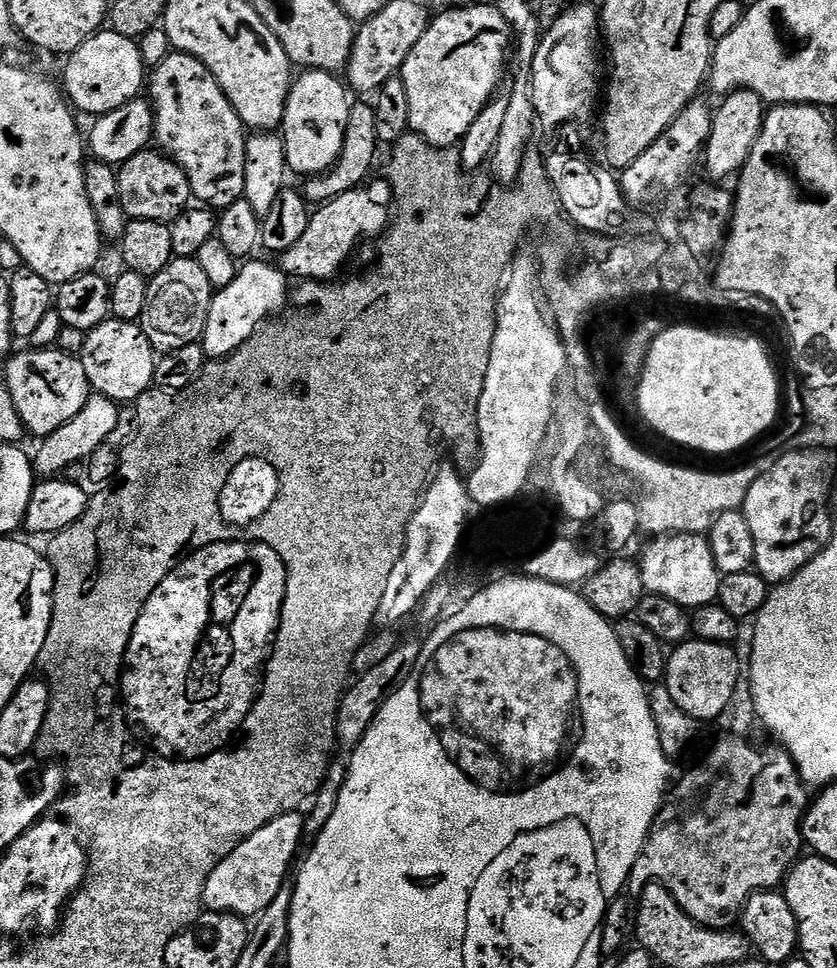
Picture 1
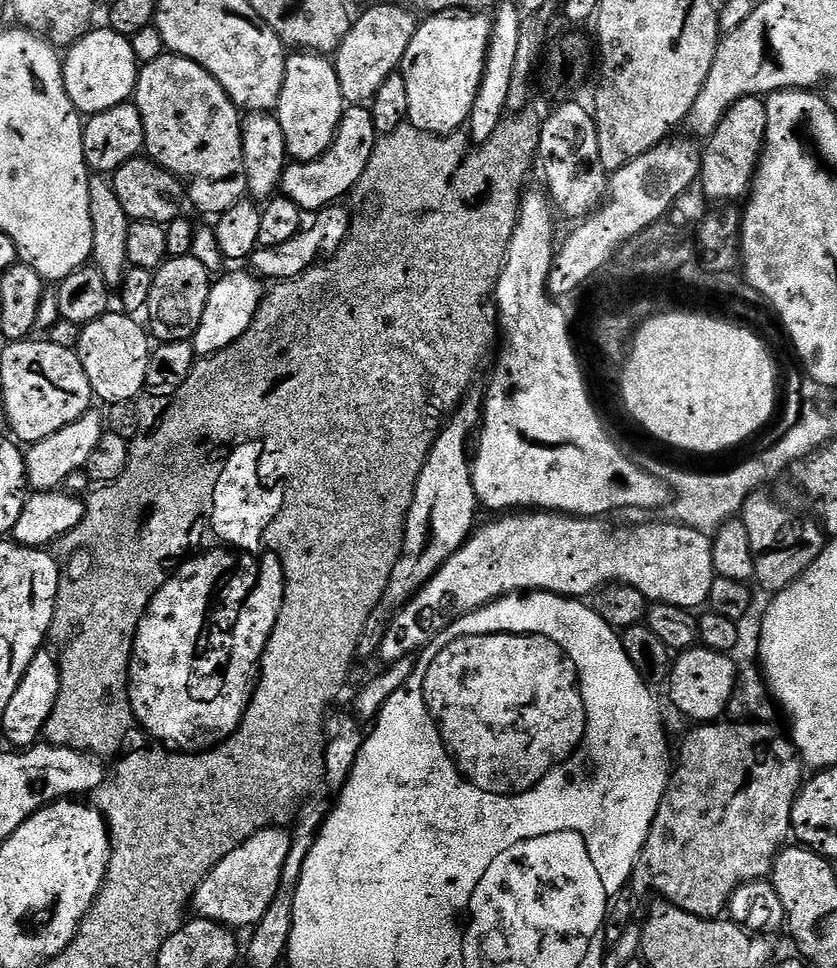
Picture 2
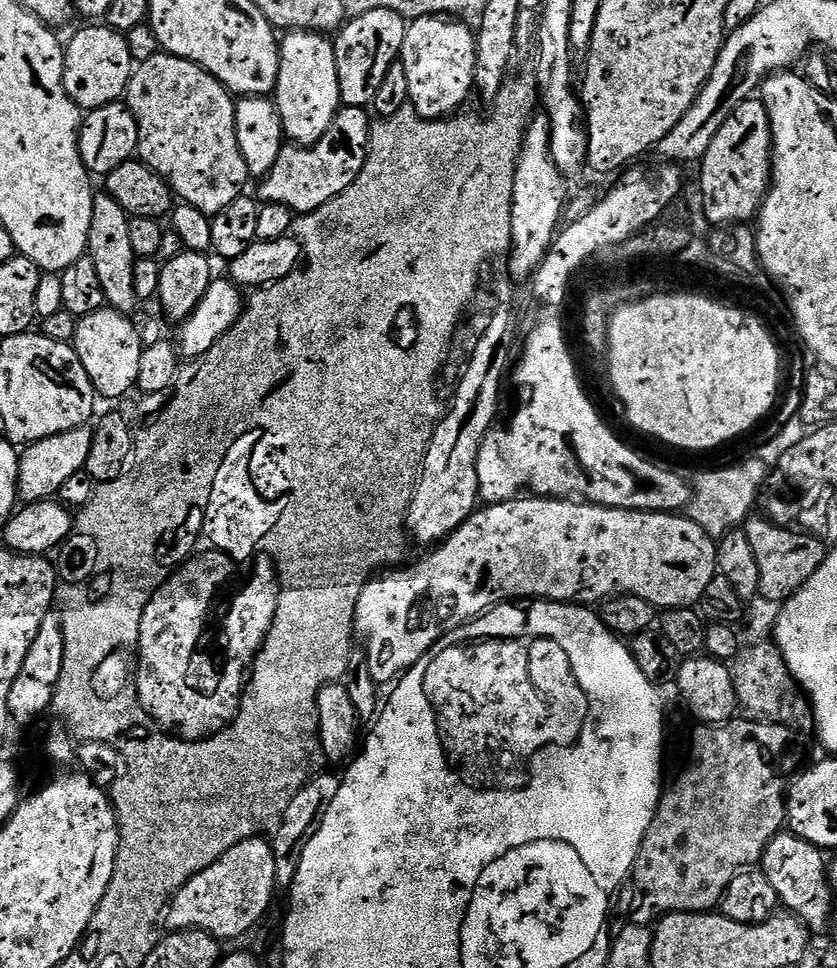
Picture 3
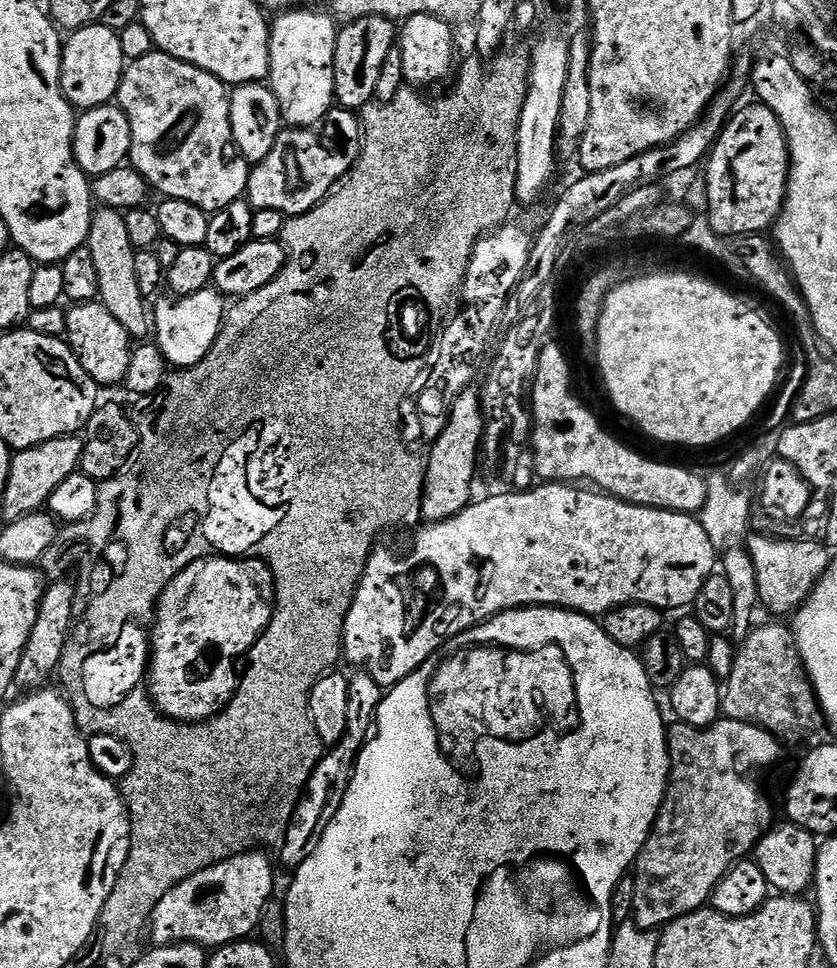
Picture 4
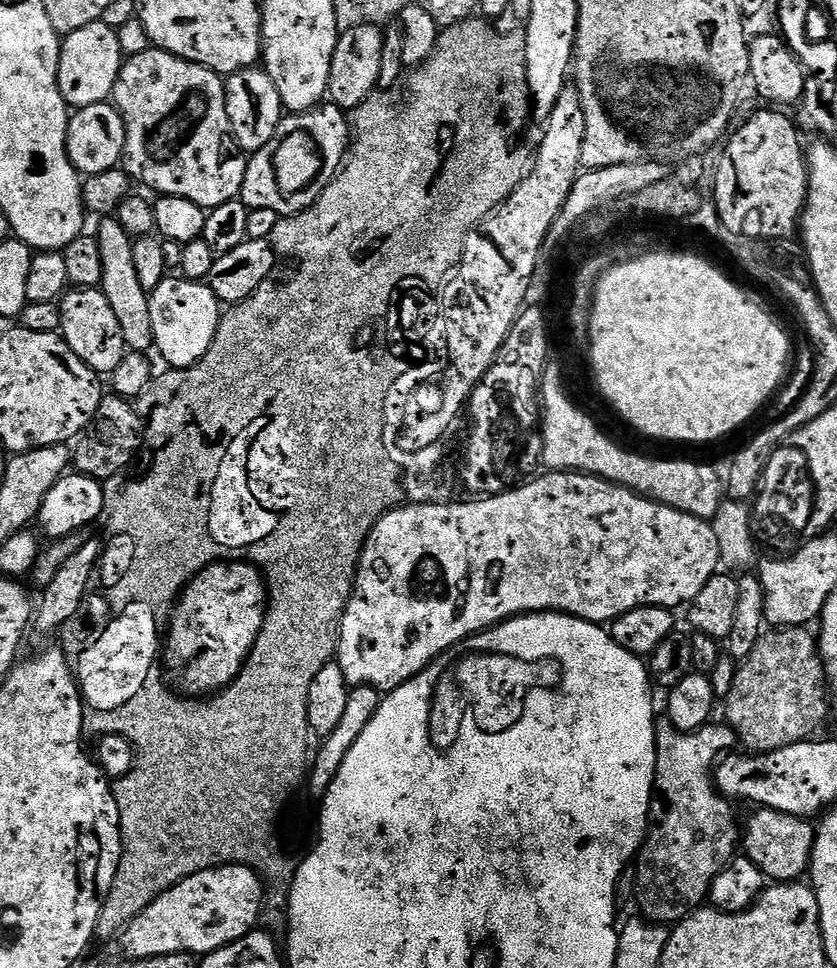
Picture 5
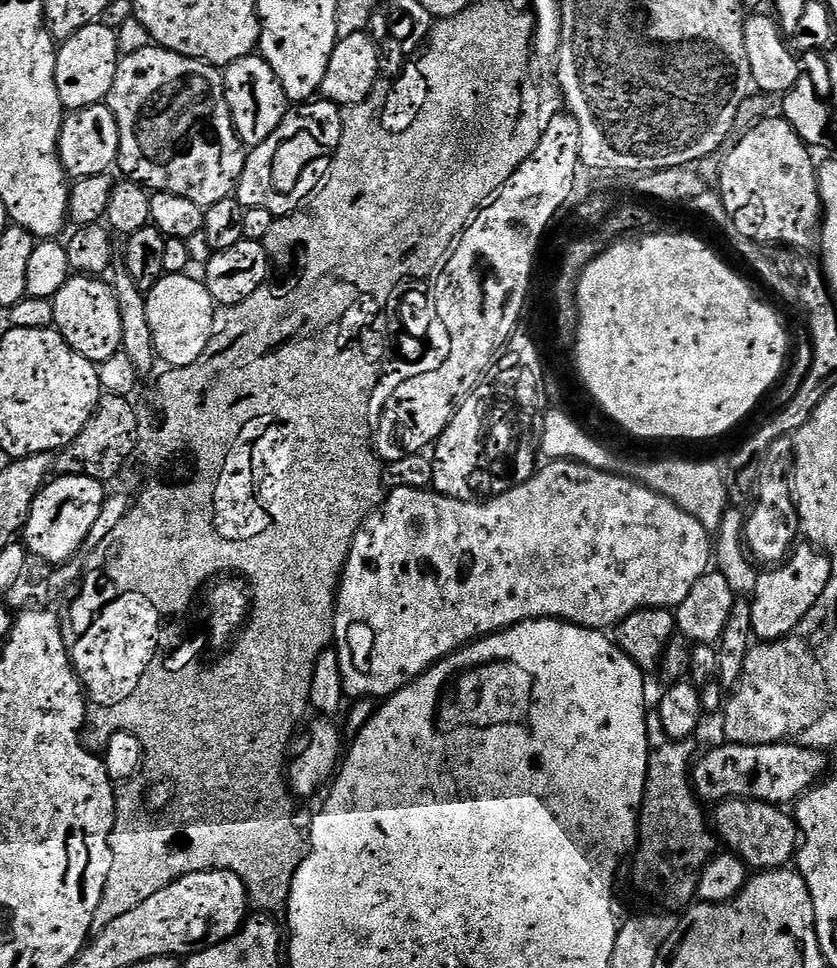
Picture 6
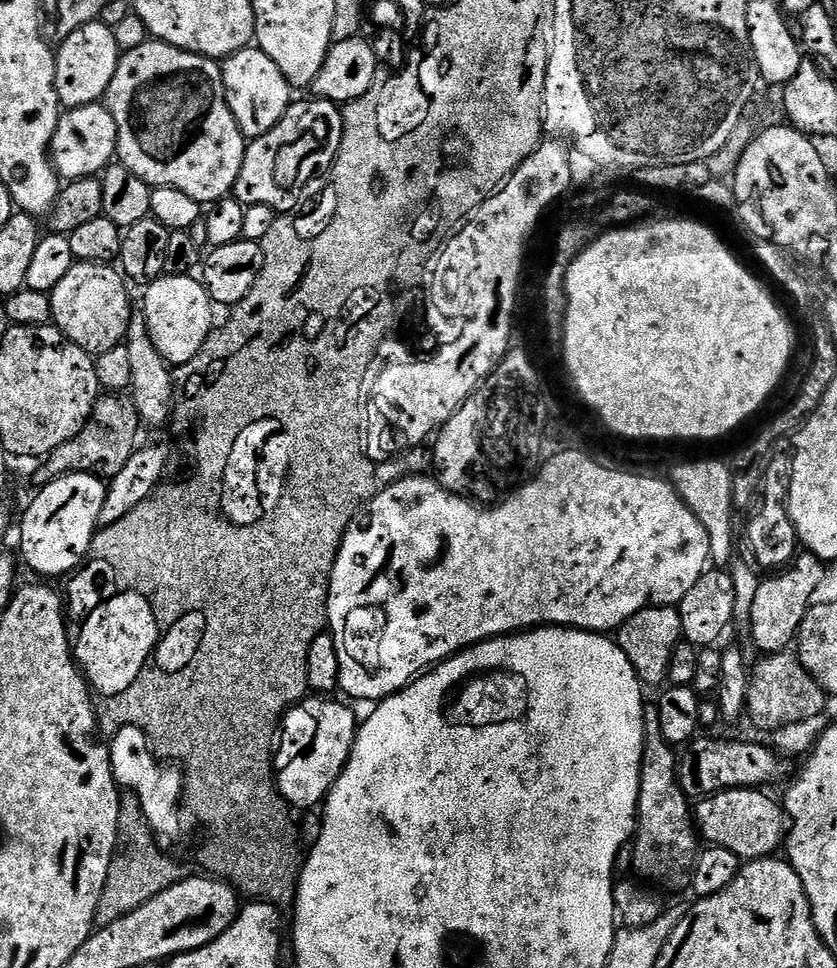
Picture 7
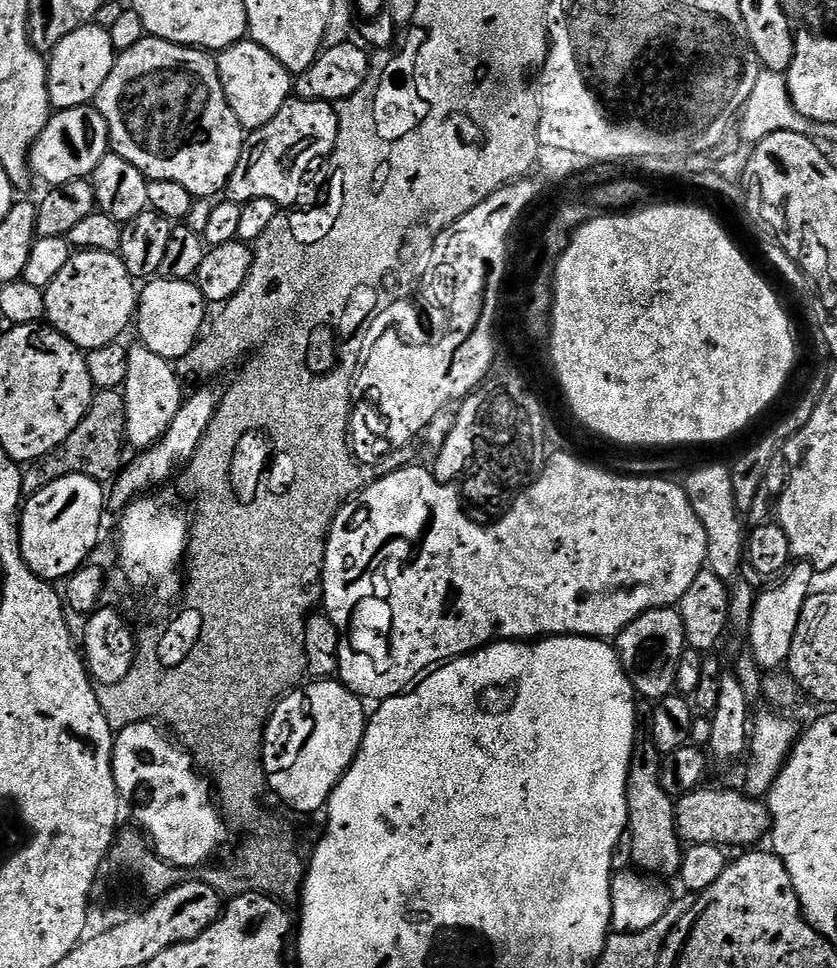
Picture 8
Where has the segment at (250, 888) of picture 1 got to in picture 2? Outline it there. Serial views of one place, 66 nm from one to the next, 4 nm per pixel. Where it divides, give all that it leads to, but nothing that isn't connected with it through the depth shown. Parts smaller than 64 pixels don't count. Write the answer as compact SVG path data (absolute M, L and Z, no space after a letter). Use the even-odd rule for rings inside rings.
M283 827L263 828L242 846L230 850L218 866L214 866L208 877L198 886L190 904L195 915L202 920L213 920L233 930L251 929L270 910L274 894L282 882L282 870L292 849L292 836L283 832Z

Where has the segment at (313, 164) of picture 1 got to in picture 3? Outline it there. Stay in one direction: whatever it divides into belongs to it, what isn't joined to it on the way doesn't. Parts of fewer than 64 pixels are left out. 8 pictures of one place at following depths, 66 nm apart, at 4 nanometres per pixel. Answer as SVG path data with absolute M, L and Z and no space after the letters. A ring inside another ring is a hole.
M319 32L287 33L280 40L280 69L274 93L274 103L284 135L293 145L316 144L330 130L336 113L340 111L340 87L338 86L338 66L336 46L327 35Z

